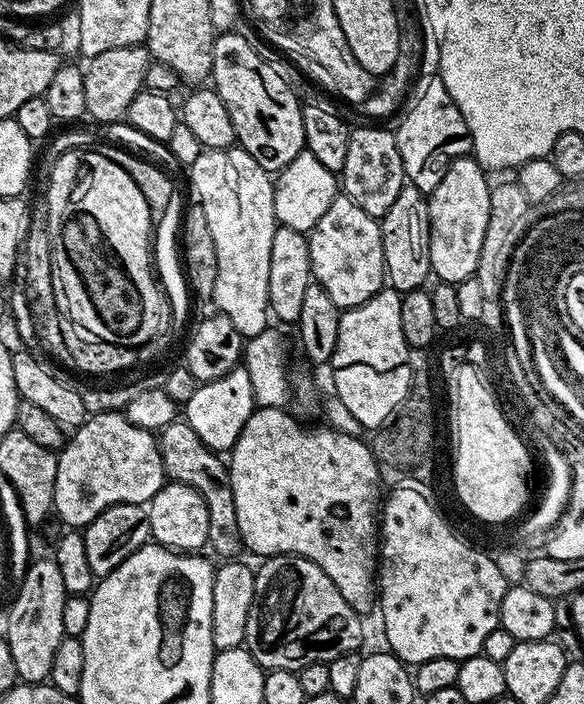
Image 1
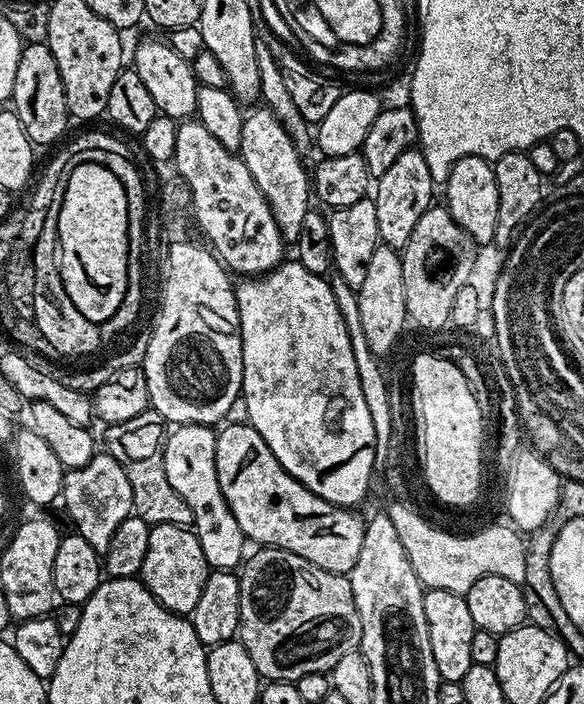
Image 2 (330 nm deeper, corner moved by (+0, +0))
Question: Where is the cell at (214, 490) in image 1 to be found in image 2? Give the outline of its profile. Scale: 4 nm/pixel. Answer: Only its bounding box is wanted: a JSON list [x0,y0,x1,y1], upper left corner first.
[104,411,191,525]

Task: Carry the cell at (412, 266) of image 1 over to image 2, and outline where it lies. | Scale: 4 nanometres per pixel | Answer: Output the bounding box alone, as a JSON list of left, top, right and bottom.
[374,147,434,249]

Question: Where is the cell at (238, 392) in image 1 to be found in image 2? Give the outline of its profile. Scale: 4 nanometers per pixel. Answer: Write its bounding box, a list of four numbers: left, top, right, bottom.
[164,424,246,570]

